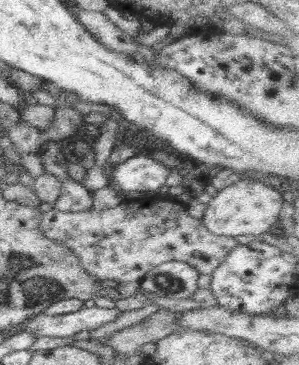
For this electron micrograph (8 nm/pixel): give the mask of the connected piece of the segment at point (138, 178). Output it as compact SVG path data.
M144 153L127 159L108 169L111 183L118 183L122 193L131 196L158 195L161 186L170 177L170 167Z

